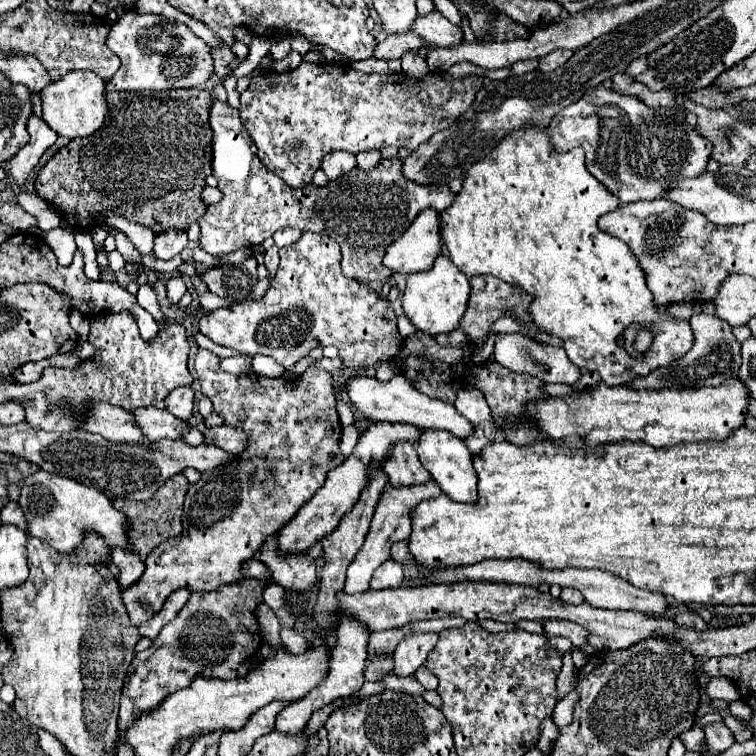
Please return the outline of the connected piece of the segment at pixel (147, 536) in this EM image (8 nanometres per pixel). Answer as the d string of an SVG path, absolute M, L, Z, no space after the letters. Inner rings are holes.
M178 473L176 477L170 477L162 489L148 501L142 503L130 503L130 501L116 501L114 505L126 513L126 517L130 519L132 527L130 527L130 541L134 543L134 549L138 551L138 555L144 559L156 545L160 545L162 541L180 535L182 531L182 523L180 523L180 515L182 515L182 503L184 503L184 495L188 491L188 481L182 473Z

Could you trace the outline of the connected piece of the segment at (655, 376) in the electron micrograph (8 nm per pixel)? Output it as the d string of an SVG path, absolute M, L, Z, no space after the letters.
M696 313L690 317L690 325L694 331L694 349L678 359L672 361L670 365L658 367L656 371L650 371L648 375L638 375L634 377L628 387L630 389L692 389L692 387L718 387L726 379L736 379L738 377L738 367L742 363L740 359L740 343L732 335L732 327L728 323L722 323L716 315L706 315L706 313Z

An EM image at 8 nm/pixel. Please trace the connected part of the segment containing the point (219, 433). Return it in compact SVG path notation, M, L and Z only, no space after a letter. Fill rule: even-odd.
M220 425L220 427L206 429L204 435L210 437L210 439L214 439L214 443L216 443L220 449L224 449L224 451L228 451L228 453L234 453L234 455L246 451L246 447L248 447L248 441L246 441L248 435L246 435L246 431L234 429L234 427L230 427L230 425Z

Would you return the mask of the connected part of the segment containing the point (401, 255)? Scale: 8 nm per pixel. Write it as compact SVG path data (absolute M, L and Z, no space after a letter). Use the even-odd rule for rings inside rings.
M426 209L414 223L386 249L382 265L392 273L418 273L430 271L440 253L440 227L438 213Z

